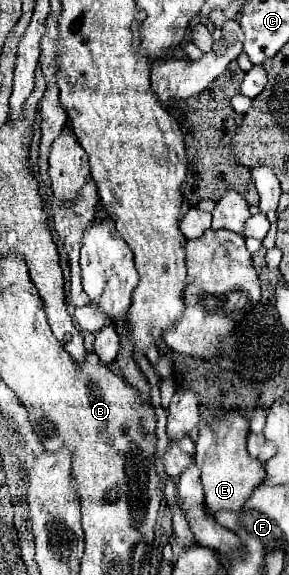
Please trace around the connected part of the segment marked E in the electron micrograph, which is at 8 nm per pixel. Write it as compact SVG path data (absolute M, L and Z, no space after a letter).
M228 411L222 419L212 421L208 427L200 429L196 441L194 461L200 467L200 481L204 487L204 503L210 513L216 511L240 511L252 491L264 481L264 465L246 453L246 433L248 421L238 411Z

